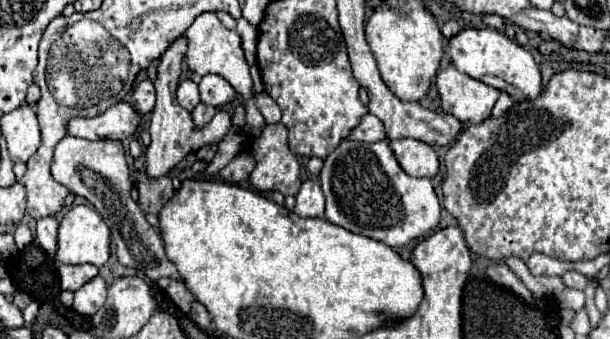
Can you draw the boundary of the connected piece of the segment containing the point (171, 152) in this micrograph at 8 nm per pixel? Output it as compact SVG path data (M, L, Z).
M179 36L171 42L171 46L161 54L159 64L157 64L157 78L155 78L155 90L157 90L157 102L151 112L151 124L149 124L149 134L151 134L151 146L147 146L147 174L149 176L163 176L167 174L175 164L179 164L187 154L197 152L205 144L219 144L223 136L231 128L231 118L227 112L217 112L215 118L201 130L193 124L191 114L179 106L177 102L177 86L179 86L179 76L181 76L181 62L187 52L187 38Z

